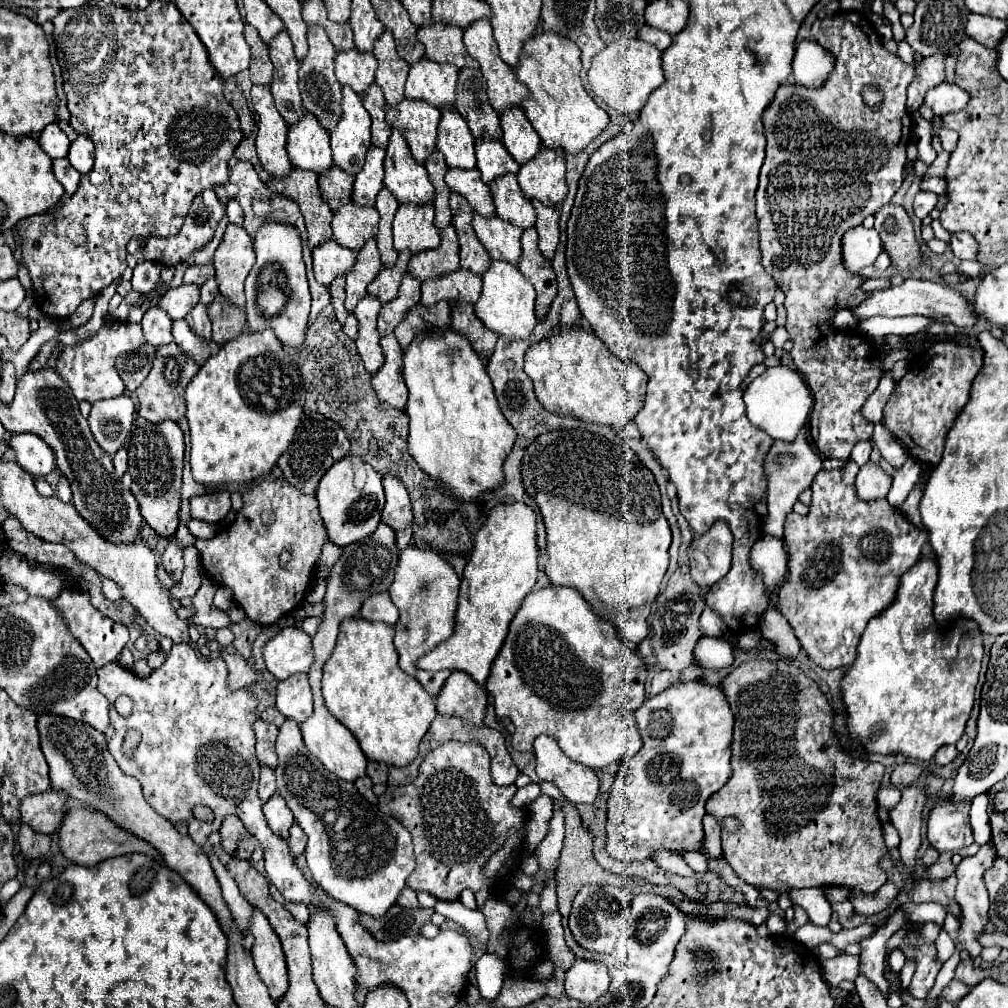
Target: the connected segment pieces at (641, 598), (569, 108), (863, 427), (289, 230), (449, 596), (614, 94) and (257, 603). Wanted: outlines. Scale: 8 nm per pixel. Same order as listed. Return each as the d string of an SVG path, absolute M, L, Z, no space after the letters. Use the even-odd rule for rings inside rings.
M561 429L541 435L527 447L521 469L525 491L539 505L547 529L549 559L545 573L551 583L577 589L601 619L617 627L623 639L635 645L641 643L649 633L647 617L659 595L671 545L671 529L661 511L661 495L653 473L631 451L585 429Z
M545 31L537 33L525 43L521 51L521 63L515 69L517 79L525 83L531 93L521 105L523 113L539 133L545 147L559 147L567 155L581 153L609 123L609 115L583 89L579 69L579 47L555 33Z
M841 11L833 17L825 17L825 19L817 19L813 23L813 29L811 29L815 41L833 55L835 59L835 67L833 71L829 73L827 81L823 87L815 87L815 89L809 89L809 87L801 87L801 85L795 85L795 83L785 83L777 89L773 101L769 103L769 107L765 109L763 113L763 125L765 125L765 137L767 137L767 157L765 157L765 163L761 167L761 177L759 177L759 189L757 189L757 219L759 219L759 235L761 235L761 253L763 253L763 267L765 271L775 279L775 283L779 285L779 289L785 293L785 309L787 309L787 331L789 331L789 339L793 341L793 349L791 349L791 357L793 357L793 363L795 367L799 369L799 373L803 377L807 377L807 383L809 383L809 389L813 393L813 411L811 411L811 419L809 419L809 425L811 425L811 437L813 437L813 443L815 447L819 449L821 455L825 457L835 457L835 459L849 459L851 455L851 449L855 447L857 441L863 441L863 439L869 439L871 433L873 433L873 425L863 417L861 413L861 407L865 405L867 397L877 389L879 385L879 379L883 375L883 371L879 367L873 365L873 359L877 357L877 351L873 351L873 343L869 337L857 337L853 333L843 333L839 329L835 329L833 325L833 317L839 309L851 309L851 307L857 307L859 303L863 303L867 299L867 293L861 291L861 283L865 281L865 277L859 277L857 273L845 273L845 267L843 267L843 253L841 253L841 239L845 235L847 229L851 227L857 227L863 223L865 217L873 215L879 207L883 207L885 203L891 201L891 197L895 195L895 191L901 187L903 183L903 171L905 171L905 163L907 163L907 157L905 157L905 147L907 147L907 141L911 139L911 117L907 113L907 107L905 107L905 89L907 85L911 83L911 79L915 77L915 67L913 65L907 65L903 63L897 55L889 53L883 43L881 43L881 37L877 35L875 27L865 19L865 15L859 15L855 11ZM869 83L879 83L881 89L883 89L883 105L879 111L873 111L869 109L865 103L863 103L863 97L861 97L861 87L869 85ZM821 159L827 159L823 165ZM837 175L851 175L853 177L853 183L843 183L843 179L839 179Z
M267 219L255 233L253 237L253 249L257 255L257 261L251 269L251 273L245 279L245 295L247 295L247 325L251 331L261 331L261 329L273 329L275 335L283 345L289 347L299 347L305 341L305 329L307 329L307 317L309 317L309 307L311 307L311 295L309 295L309 283L305 275L305 263L301 255L301 237L299 231L293 225L283 225L277 221ZM271 281L283 281L279 283L281 289L287 293L287 303L275 317L263 317L261 307L257 305L257 293L261 287L265 287Z
M405 547L399 553L399 563L395 569L395 579L389 587L389 597L399 609L399 621L395 623L395 647L399 651L399 667L413 675L433 697L439 695L439 689L451 675L449 671L426 672L417 669L419 655L437 647L441 639L447 639L455 627L455 609L457 609L457 591L459 577L453 567L441 559L435 551L423 551L419 547Z
M621 37L607 45L599 55L595 55L589 69L589 83L595 95L599 95L609 107L619 111L621 115L631 117L641 111L651 91L655 91L663 81L661 51L657 47L651 47L651 43L643 43L637 37Z
M285 479L263 481L251 487L243 493L243 501L245 507L237 513L235 523L227 531L211 539L197 539L195 547L207 577L231 589L235 601L251 621L273 625L279 617L303 603L327 533L319 517L315 495L297 491ZM285 549L289 549L293 557L287 565L281 565L279 555Z

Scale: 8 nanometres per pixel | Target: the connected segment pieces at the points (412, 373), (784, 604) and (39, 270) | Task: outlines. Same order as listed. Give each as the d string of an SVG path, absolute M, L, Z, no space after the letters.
M441 331L441 335L427 335L427 337L421 339L421 343L419 343L419 339L415 339L415 341L411 343L409 351L405 353L403 363L405 363L405 367L403 367L403 377L405 377L407 389L409 389L409 401L407 401L405 413L407 413L409 419L411 419L411 421L409 421L409 439L407 439L407 443L409 443L409 453L411 453L411 457L417 461L417 465L419 465L433 481L443 483L443 485L449 489L451 495L455 495L455 497L459 497L459 499L465 499L465 501L475 501L475 499L477 499L479 495L483 495L485 491L493 491L493 489L501 487L501 483L503 483L503 479L505 479L505 477L503 477L503 461L505 461L505 457L511 453L513 443L515 443L515 439L517 439L517 433L515 433L515 429L511 427L511 423L501 415L501 409L499 409L499 403L497 403L497 399L495 399L493 385L491 385L491 381L489 381L489 375L487 375L487 371L485 371L485 365L483 365L483 361L471 351L471 345L467 343L467 339L463 339L461 335L455 335L453 331Z
M849 461L843 469L819 471L811 485L811 511L807 515L789 513L785 519L783 543L789 571L779 589L779 611L789 619L809 659L823 669L851 667L855 661L857 643L867 623L895 601L901 575L921 559L921 549L927 541L927 531L917 529L899 509L895 511L887 499L861 501L855 491L857 471L859 465L853 461Z
M151 1L147 9L137 9L137 11L131 11L125 7L115 7L115 5L67 9L67 11L59 11L59 15L53 19L53 25L55 25L53 41L57 47L55 51L57 51L57 59L61 65L61 73L63 73L63 91L67 97L67 109L71 113L69 125L77 133L89 135L91 141L95 143L95 165L93 165L91 173L81 177L79 189L75 191L75 195L71 195L71 199L63 207L57 207L57 209L53 209L53 213L47 213L47 215L35 215L35 217L27 217L27 219L19 221L17 231L21 235L23 261L29 269L33 289L35 289L35 303L41 305L41 311L45 315L49 315L53 319L65 319L71 313L75 313L75 309L79 307L79 301L91 299L93 295L97 295L99 291L103 291L107 285L111 285L115 279L121 277L121 273L127 269L125 245L129 243L129 239L151 237L151 235L171 237L171 235L179 233L179 227L183 225L183 219L185 219L195 195L199 195L201 191L205 191L209 187L225 185L229 181L227 161L233 155L235 147L241 143L243 135L241 135L241 127L237 121L237 113L223 97L223 81L215 75L215 69L211 67L211 63L207 59L207 49L203 47L203 43L199 43L199 37L195 35L191 23L187 23L187 19L183 19L183 15L179 13L179 9L173 3Z

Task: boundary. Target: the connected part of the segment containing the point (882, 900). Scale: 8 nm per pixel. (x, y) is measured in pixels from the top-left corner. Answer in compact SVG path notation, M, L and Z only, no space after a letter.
M887 881L877 893L871 893L871 895L865 895L861 891L853 891L851 903L859 915L877 915L885 907L889 907L897 899L899 893L901 893L901 889L895 883Z

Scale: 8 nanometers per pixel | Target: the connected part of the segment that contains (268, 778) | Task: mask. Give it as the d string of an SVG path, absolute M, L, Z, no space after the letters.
M261 767L261 781L259 781L259 799L267 801L275 795L275 773L269 767Z

